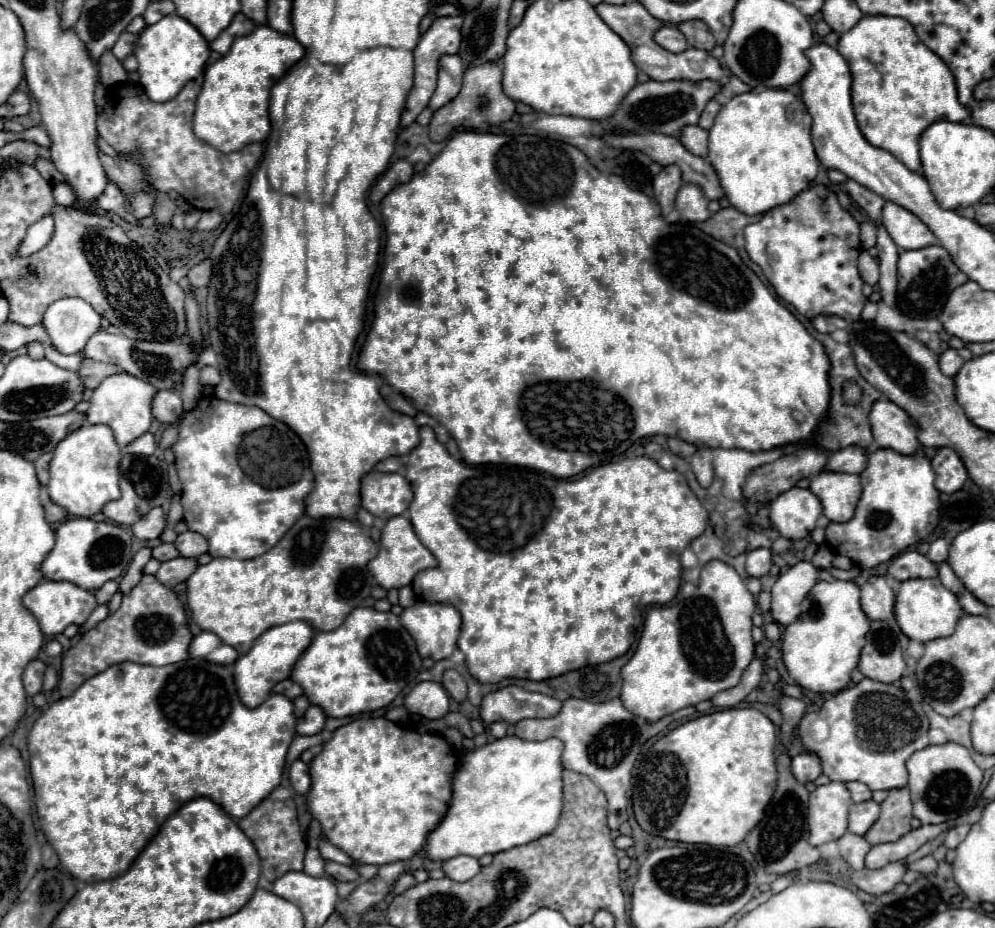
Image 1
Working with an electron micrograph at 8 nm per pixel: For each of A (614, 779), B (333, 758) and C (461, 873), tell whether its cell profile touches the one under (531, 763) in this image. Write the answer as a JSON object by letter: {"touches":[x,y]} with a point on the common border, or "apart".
{"A":{"touches":[545,740]},"B":{"touches":[447,804]},"C":{"touches":[460,854]}}

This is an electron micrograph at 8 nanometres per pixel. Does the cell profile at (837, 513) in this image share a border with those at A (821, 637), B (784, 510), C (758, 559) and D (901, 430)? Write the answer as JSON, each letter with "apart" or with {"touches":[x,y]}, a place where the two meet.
{"A":"apart","B":{"touches":[818,500]},"C":"apart","D":"apart"}

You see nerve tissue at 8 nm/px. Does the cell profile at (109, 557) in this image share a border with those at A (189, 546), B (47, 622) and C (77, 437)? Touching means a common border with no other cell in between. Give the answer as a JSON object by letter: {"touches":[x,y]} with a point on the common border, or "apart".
{"A":"apart","B":{"touches":[69,582]},"C":{"touches":[79,516]}}

